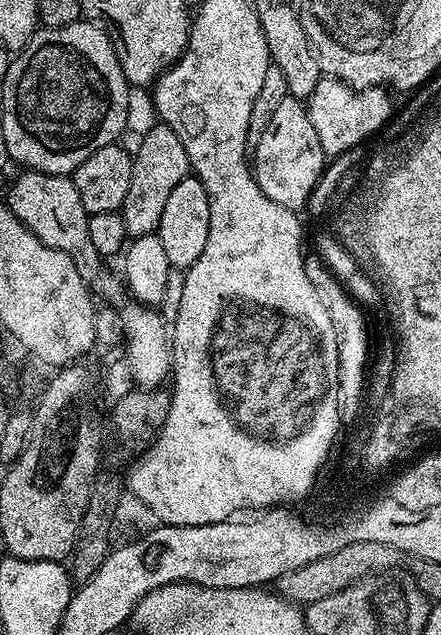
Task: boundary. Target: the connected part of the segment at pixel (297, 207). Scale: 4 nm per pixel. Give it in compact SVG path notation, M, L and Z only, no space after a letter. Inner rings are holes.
M283 99L278 109L274 109L262 141L254 144L256 184L270 201L278 201L278 205L300 213L309 206L312 190L320 182L325 166L326 156L314 125L310 125L307 106L299 99Z

